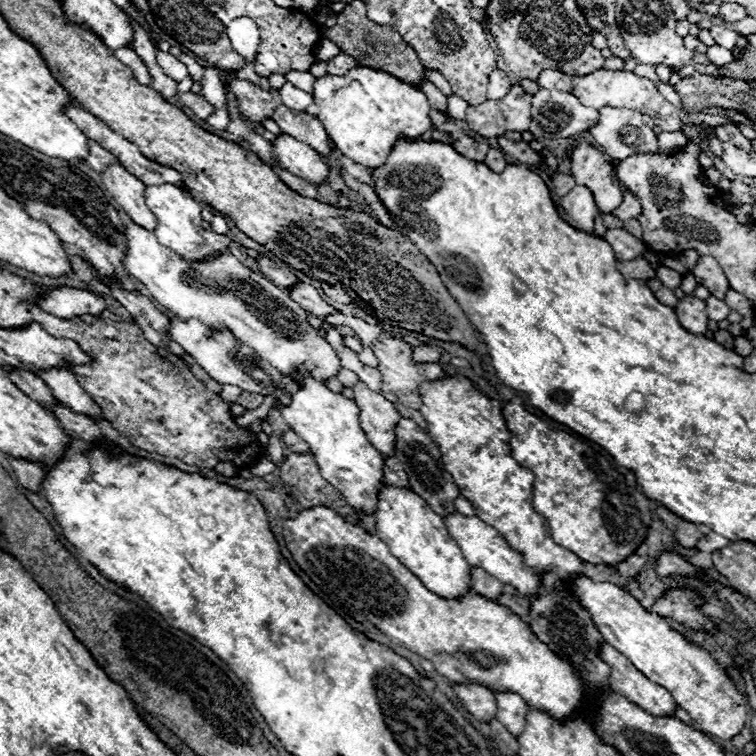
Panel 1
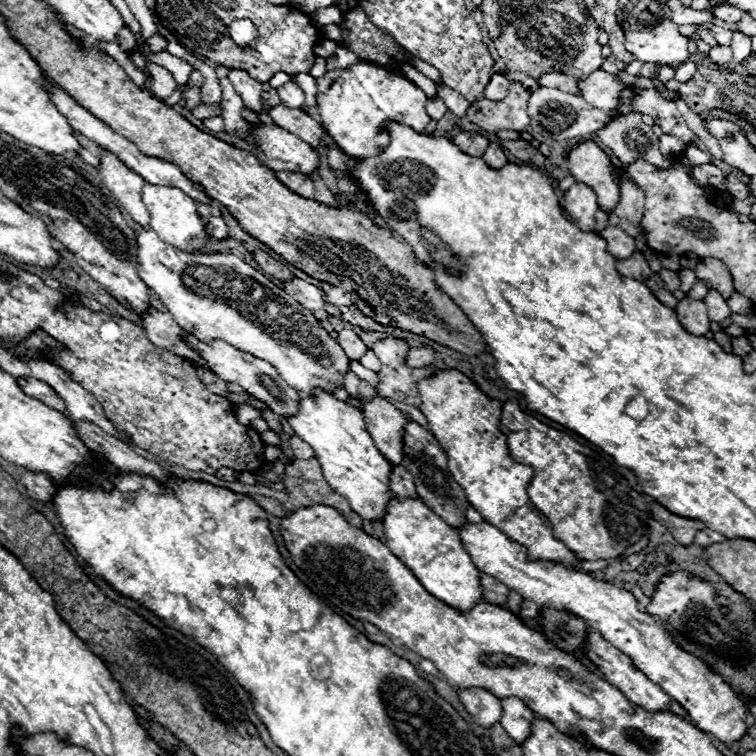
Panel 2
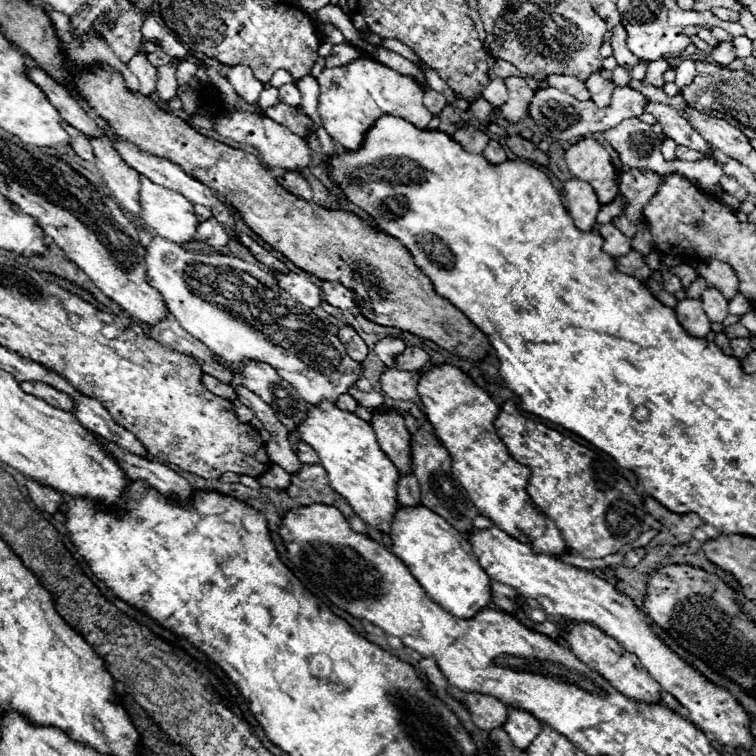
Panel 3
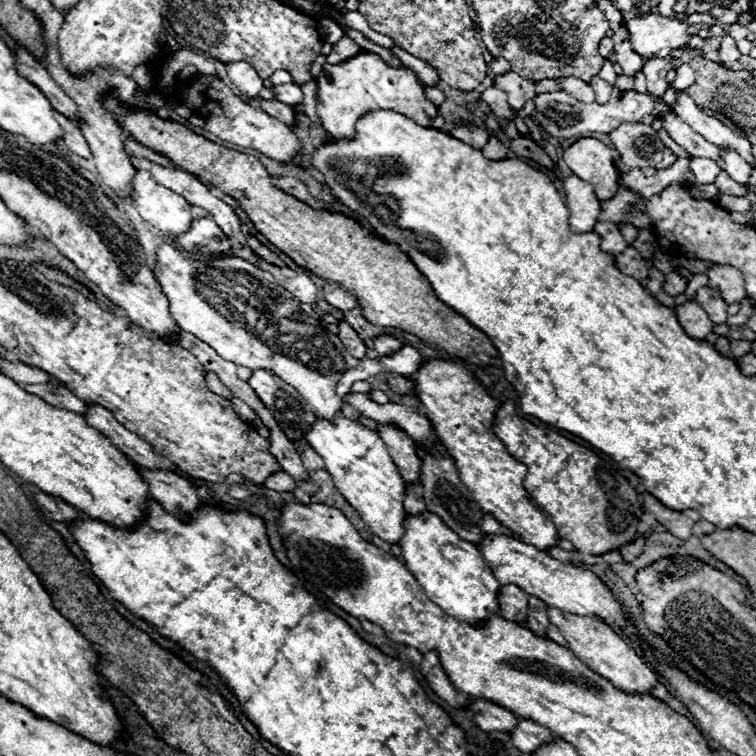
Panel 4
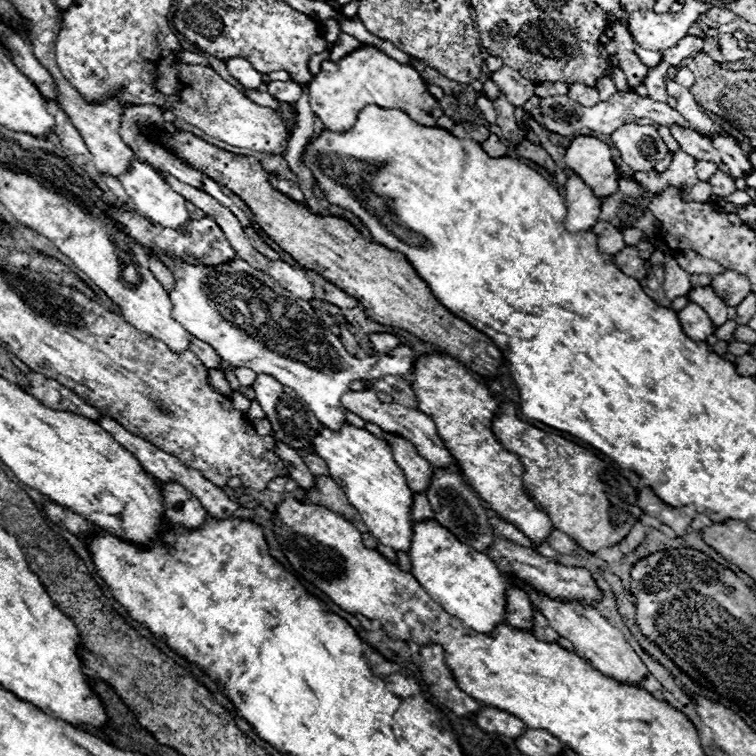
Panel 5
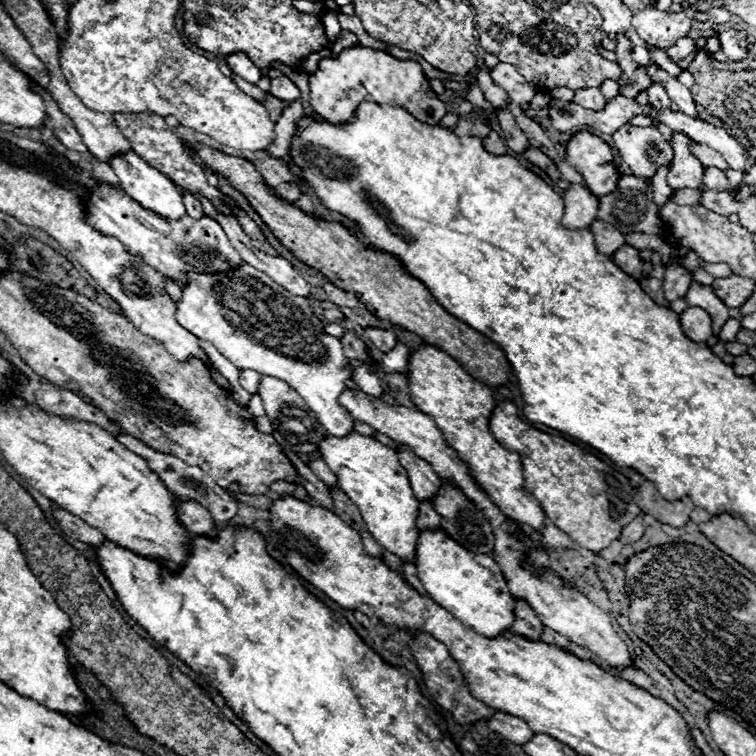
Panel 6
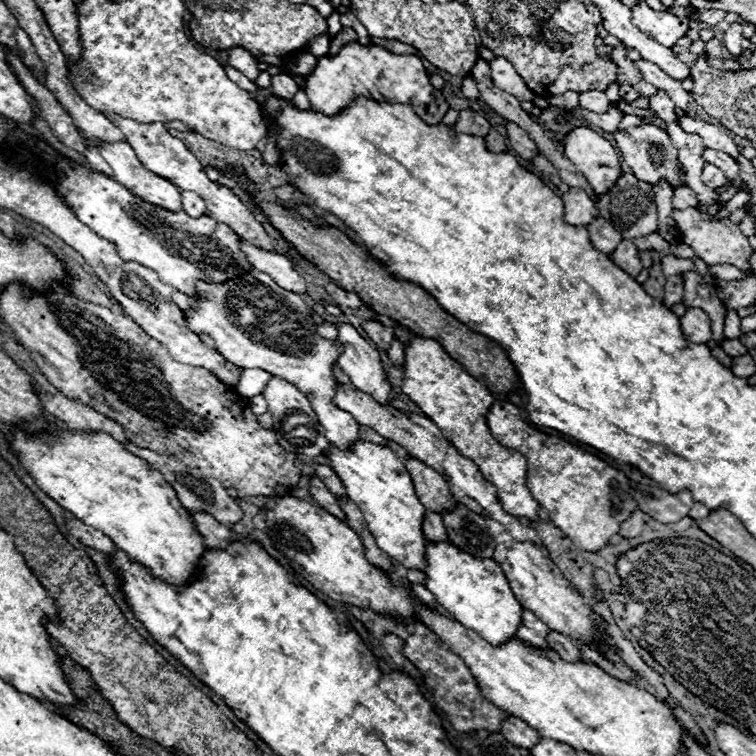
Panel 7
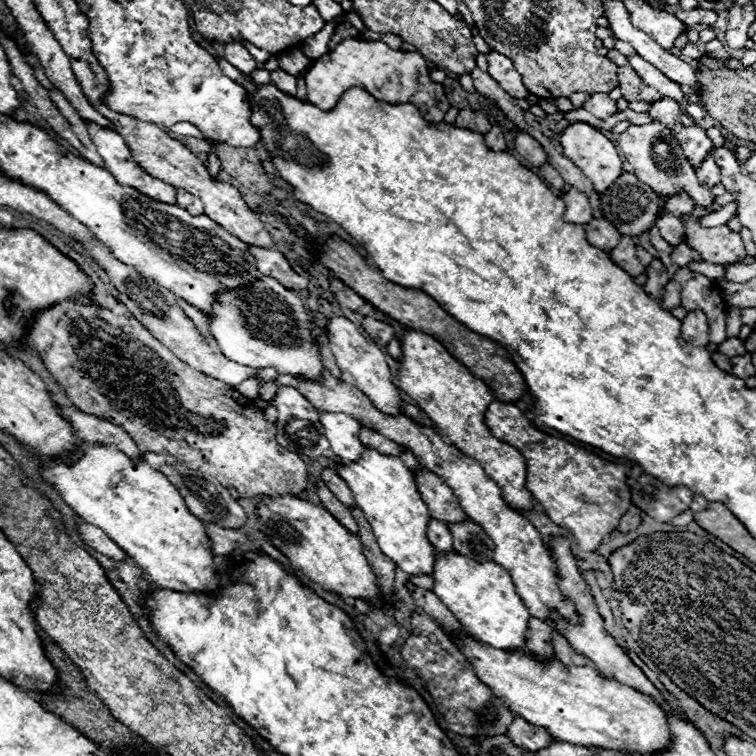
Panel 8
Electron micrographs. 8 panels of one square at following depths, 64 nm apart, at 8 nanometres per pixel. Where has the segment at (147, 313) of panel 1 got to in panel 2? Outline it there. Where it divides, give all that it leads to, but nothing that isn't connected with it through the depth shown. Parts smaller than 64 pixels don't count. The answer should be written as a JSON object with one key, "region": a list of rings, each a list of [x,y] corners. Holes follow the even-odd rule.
{"region":[[[152,310],[150,314],[142,316],[142,328],[146,330],[148,334],[148,340],[160,348],[166,348],[166,350],[172,350],[174,354],[182,356],[182,358],[188,358],[188,360],[194,360],[198,362],[200,366],[208,368],[206,360],[200,358],[200,354],[196,350],[192,350],[184,340],[182,340],[182,328],[176,324],[176,320],[172,318],[170,312],[158,312],[158,310]]]}

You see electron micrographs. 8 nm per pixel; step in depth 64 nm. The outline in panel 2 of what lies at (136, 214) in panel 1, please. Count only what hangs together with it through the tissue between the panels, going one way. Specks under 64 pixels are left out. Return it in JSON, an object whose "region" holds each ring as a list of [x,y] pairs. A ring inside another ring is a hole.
{"region":[[[100,148],[100,166],[98,172],[102,176],[104,186],[110,190],[110,194],[118,200],[118,204],[136,220],[140,226],[148,228],[148,212],[146,206],[142,204],[142,176],[136,172],[130,172],[122,160],[118,160],[116,154],[110,150]]]}

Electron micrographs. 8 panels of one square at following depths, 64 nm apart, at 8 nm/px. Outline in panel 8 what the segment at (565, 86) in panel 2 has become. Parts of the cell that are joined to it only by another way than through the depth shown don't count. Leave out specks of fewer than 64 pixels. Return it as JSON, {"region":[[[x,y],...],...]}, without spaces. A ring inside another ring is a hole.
{"region":[[[592,94],[592,98],[582,108],[592,112],[600,120],[606,120],[608,116],[614,116],[620,112],[618,104],[608,94]]]}

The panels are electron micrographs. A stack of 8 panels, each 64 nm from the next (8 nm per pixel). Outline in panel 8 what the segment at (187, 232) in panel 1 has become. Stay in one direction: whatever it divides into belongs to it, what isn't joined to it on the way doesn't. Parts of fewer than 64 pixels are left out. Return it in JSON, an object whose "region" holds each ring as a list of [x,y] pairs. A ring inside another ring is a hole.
{"region":[[[94,122],[88,124],[88,134],[98,150],[98,154],[104,160],[106,170],[122,184],[130,184],[132,188],[138,188],[138,192],[154,198],[154,200],[162,200],[166,204],[176,204],[176,188],[152,178],[150,174],[146,174],[132,158],[126,142],[122,140],[122,136],[110,128],[102,128]]]}

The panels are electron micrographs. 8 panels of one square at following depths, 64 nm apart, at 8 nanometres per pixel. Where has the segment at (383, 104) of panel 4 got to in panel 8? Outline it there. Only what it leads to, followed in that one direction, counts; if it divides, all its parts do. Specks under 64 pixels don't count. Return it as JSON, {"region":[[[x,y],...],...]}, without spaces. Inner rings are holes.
{"region":[[[342,40],[332,52],[326,52],[324,56],[312,62],[310,70],[304,74],[304,80],[308,88],[308,102],[322,110],[332,110],[342,92],[346,92],[346,88],[350,86],[364,88],[380,102],[414,104],[420,108],[422,116],[428,122],[442,122],[446,112],[450,110],[444,86],[432,82],[426,60],[418,52],[392,50],[390,46],[378,40]]]}

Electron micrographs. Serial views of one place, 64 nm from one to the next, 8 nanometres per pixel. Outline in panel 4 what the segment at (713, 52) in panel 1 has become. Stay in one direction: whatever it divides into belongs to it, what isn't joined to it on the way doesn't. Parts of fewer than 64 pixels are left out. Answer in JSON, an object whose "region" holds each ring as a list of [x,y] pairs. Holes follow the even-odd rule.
{"region":[[[724,36],[722,38],[722,44],[720,44],[720,62],[734,62],[734,60],[738,60],[742,54],[740,54],[740,50],[736,48],[736,40],[732,38],[732,36]]]}

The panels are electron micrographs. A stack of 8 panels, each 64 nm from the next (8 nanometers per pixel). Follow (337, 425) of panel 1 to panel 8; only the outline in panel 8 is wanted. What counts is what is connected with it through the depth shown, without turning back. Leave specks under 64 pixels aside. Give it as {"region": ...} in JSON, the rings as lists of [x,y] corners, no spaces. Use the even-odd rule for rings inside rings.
{"region":[[[366,448],[366,456],[358,464],[338,462],[338,474],[352,490],[358,508],[362,508],[380,550],[396,562],[406,574],[430,576],[434,570],[434,546],[428,540],[430,510],[422,500],[414,474],[396,456],[382,456],[372,448]]]}

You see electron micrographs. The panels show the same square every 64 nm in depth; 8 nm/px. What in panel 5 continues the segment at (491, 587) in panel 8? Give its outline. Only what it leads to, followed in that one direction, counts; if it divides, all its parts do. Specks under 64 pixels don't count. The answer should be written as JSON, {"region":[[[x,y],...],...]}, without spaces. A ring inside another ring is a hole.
{"region":[[[428,520],[426,524],[414,524],[412,548],[408,552],[412,562],[412,574],[422,584],[422,588],[436,600],[446,612],[460,618],[468,628],[488,634],[498,624],[506,622],[506,580],[498,572],[496,564],[474,548],[466,548],[466,544],[454,540],[446,528],[442,528],[436,520]]]}

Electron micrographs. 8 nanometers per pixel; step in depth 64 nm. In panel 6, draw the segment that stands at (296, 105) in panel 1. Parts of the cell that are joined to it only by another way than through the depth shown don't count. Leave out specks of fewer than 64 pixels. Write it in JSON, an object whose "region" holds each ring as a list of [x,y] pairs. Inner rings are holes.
{"region":[[[286,76],[272,78],[268,92],[270,92],[274,98],[284,100],[284,102],[292,102],[292,100],[300,98],[300,90],[298,90],[296,84],[294,84],[290,78],[286,78]]]}

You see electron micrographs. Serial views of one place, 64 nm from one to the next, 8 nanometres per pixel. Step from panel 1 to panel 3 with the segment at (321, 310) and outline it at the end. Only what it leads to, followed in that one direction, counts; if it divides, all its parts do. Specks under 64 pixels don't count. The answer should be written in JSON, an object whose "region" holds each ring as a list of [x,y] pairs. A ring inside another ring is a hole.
{"region":[[[274,272],[274,278],[286,292],[290,292],[294,298],[298,298],[300,304],[306,304],[308,308],[316,308],[322,304],[322,290],[318,286],[314,286],[308,278],[298,276],[294,272],[288,272],[288,274]]]}

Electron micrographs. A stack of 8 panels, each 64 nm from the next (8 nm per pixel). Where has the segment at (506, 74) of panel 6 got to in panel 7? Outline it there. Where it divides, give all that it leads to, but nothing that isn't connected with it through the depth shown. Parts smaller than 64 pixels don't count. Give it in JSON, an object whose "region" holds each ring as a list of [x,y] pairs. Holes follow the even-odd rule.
{"region":[[[496,56],[494,60],[490,60],[490,76],[498,88],[510,92],[520,102],[532,100],[536,96],[534,92],[530,92],[530,88],[526,88],[524,80],[518,76],[514,66],[502,56]]]}

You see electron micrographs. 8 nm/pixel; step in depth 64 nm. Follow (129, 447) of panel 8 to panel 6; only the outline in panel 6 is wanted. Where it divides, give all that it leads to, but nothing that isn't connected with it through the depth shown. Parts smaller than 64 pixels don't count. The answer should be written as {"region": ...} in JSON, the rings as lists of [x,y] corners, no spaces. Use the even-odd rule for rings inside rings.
{"region":[[[50,382],[42,384],[42,388],[38,392],[34,392],[34,398],[36,398],[38,406],[44,408],[46,412],[52,412],[56,416],[74,418],[80,422],[92,422],[92,424],[104,428],[106,432],[110,432],[112,436],[122,434],[122,428],[118,428],[118,424],[110,422],[106,414],[98,412],[98,408],[86,404],[80,396],[74,396],[72,392],[66,392],[64,388],[58,388]]]}

